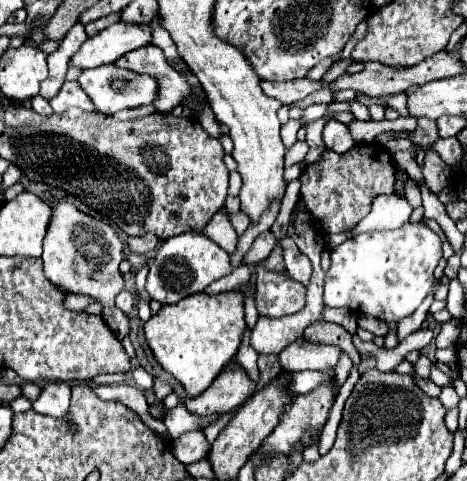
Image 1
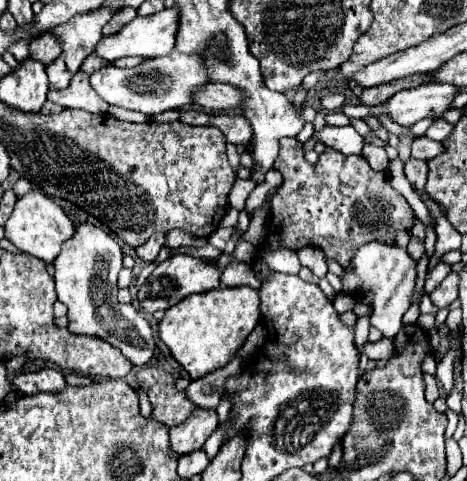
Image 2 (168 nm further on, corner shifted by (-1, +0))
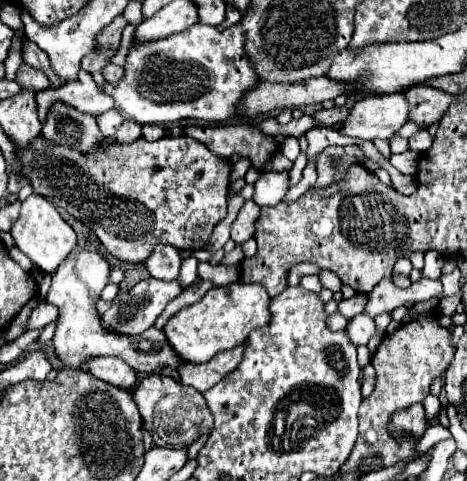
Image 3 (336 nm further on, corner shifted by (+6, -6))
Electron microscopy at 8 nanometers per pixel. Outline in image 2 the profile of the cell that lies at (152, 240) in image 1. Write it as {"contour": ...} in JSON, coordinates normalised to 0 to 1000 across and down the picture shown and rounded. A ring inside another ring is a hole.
{"contour":[[[334,486],[313,507],[304,507],[300,516],[291,516],[291,532],[300,541],[308,541],[308,545],[334,545],[343,520],[351,516],[351,503],[355,503],[355,491],[351,486]]]}

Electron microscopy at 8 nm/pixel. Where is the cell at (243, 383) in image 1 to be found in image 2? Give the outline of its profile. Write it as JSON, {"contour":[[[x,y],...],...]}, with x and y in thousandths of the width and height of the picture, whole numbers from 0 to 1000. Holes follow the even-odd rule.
{"contour":[[[420,848],[411,865],[381,890],[364,890],[364,940],[373,952],[385,952],[403,940],[428,936],[445,906],[467,886],[467,861],[458,852]]]}

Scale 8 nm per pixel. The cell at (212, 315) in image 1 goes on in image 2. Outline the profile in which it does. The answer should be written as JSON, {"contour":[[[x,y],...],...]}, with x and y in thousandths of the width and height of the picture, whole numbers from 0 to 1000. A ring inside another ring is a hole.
{"contour":[[[535,595],[458,599],[424,615],[398,615],[385,632],[355,644],[355,657],[338,674],[343,703],[364,723],[368,740],[403,769],[411,790],[424,790],[454,769],[484,761],[527,699],[557,669],[557,611]]]}

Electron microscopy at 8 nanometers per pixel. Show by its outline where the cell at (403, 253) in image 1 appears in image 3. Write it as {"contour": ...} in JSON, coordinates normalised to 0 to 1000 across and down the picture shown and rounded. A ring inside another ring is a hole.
{"contour":[[[777,649],[747,669],[743,694],[747,694],[747,703],[756,707],[760,719],[773,719],[773,715],[786,715],[807,694],[807,678],[803,678],[799,661]]]}

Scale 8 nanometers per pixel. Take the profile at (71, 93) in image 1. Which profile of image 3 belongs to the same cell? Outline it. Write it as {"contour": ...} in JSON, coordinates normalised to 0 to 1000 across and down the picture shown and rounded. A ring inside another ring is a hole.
{"contour":[[[182,146],[169,150],[169,162],[161,170],[135,175],[131,183],[118,187],[101,183],[79,195],[81,241],[88,254],[99,249],[101,233],[118,212],[135,212],[195,241],[212,241],[242,225],[242,208],[225,204],[225,195],[212,195],[212,179]]]}

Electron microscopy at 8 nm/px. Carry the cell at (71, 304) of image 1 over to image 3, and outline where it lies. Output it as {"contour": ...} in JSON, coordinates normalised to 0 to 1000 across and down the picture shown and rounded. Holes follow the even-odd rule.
{"contour":[[[88,624],[71,649],[66,649],[66,661],[62,661],[62,678],[58,682],[96,682],[101,674],[118,669],[122,665],[122,640],[96,624]]]}

